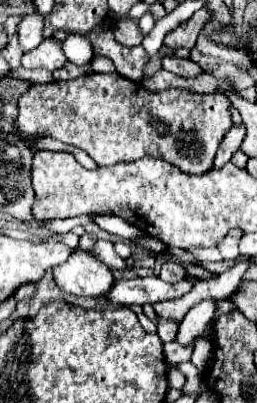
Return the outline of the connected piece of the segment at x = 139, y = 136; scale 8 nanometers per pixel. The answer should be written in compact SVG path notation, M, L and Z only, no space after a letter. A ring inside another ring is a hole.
M88 73L88 75L82 75L78 79L72 79L72 81L52 81L52 83L44 83L44 85L30 85L30 89L26 93L20 95L18 99L18 119L16 119L16 131L18 131L18 137L28 143L30 139L34 137L40 137L40 135L48 135L48 137L54 137L62 143L68 143L68 145L74 145L82 151L86 151L98 165L114 165L114 163L120 163L120 161L136 161L140 157L146 157L146 155L152 155L152 157L160 157L176 167L180 167L182 171L186 173L192 173L192 175L200 175L200 173L206 173L212 169L214 165L214 157L216 157L216 151L218 151L218 145L224 137L224 133L230 129L232 121L230 121L230 103L224 95L220 93L214 93L214 95L200 95L192 89L166 89L166 91L148 91L144 89L138 81L130 81L126 77L122 77L120 73Z

